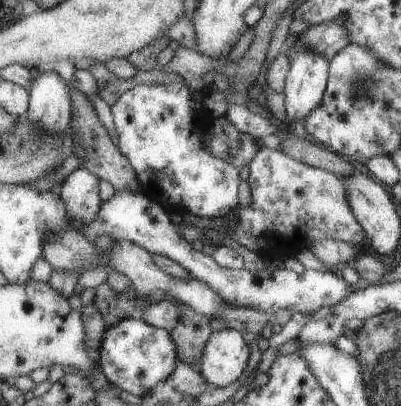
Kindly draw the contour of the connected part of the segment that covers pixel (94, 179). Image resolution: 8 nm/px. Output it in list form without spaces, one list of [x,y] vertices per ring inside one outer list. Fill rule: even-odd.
[[[82,167],[74,168],[64,179],[59,192],[69,219],[84,227],[91,223],[103,203],[99,195],[99,178]]]

